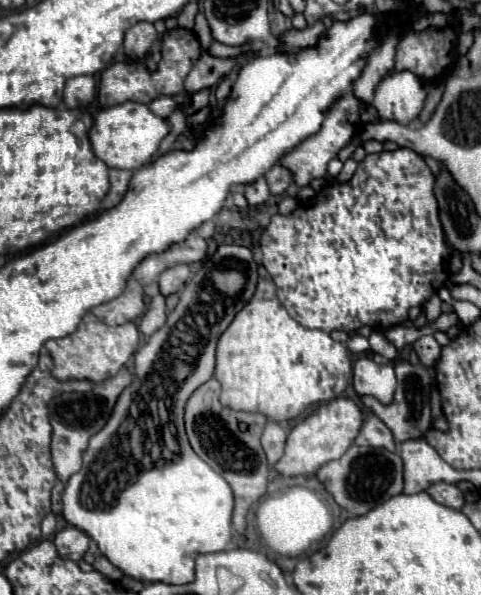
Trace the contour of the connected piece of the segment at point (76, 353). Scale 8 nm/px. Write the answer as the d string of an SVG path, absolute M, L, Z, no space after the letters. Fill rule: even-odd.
M87 313L77 331L63 337L63 339L51 339L45 343L47 351L53 357L53 377L59 381L67 379L89 379L93 383L99 383L103 379L109 379L111 375L117 375L117 371L131 359L139 345L139 331L135 323L123 323L117 327L109 327L103 321L99 321L93 313Z

